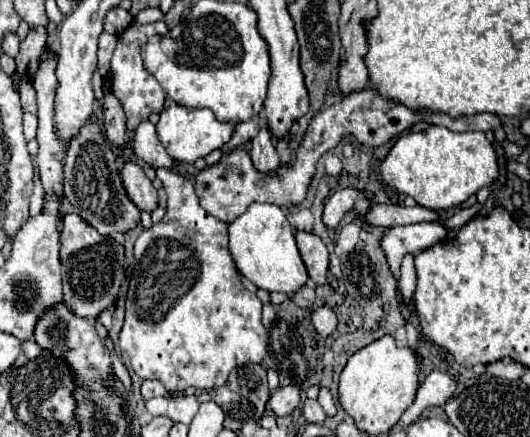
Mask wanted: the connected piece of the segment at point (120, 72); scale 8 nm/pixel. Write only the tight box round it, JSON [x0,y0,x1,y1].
[112,22,168,136]

